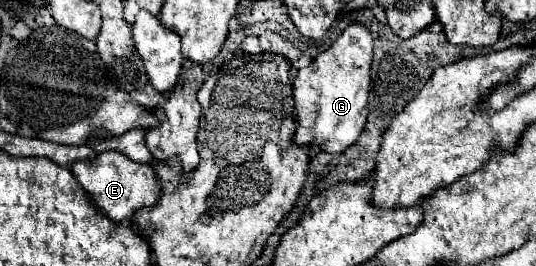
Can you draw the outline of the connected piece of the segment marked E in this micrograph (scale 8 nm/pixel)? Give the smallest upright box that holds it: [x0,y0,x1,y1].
[71,151,159,221]

